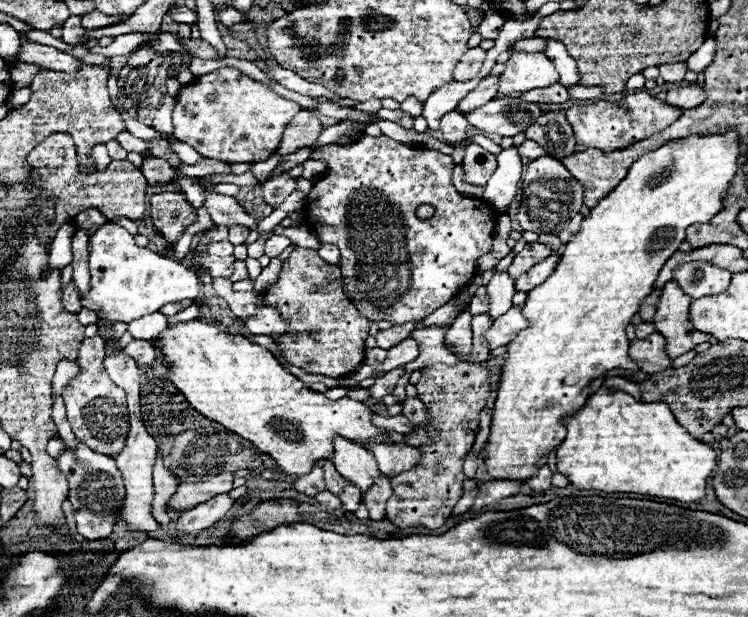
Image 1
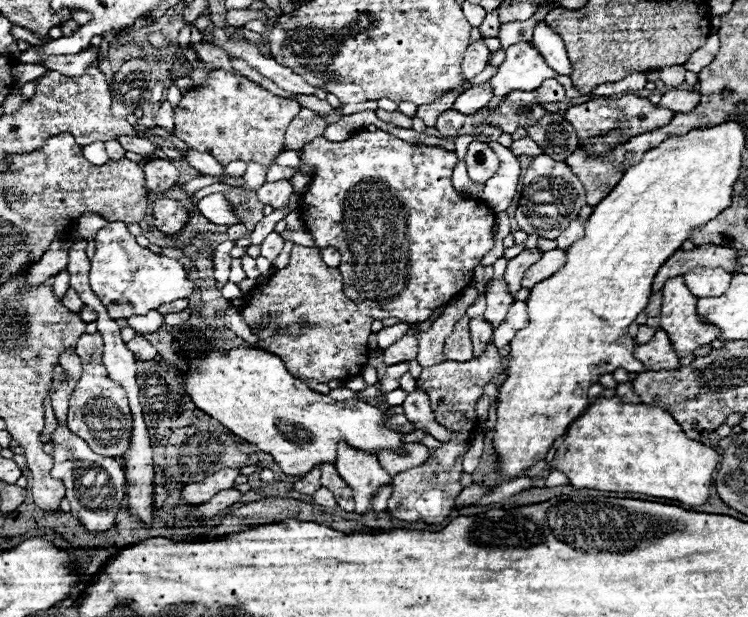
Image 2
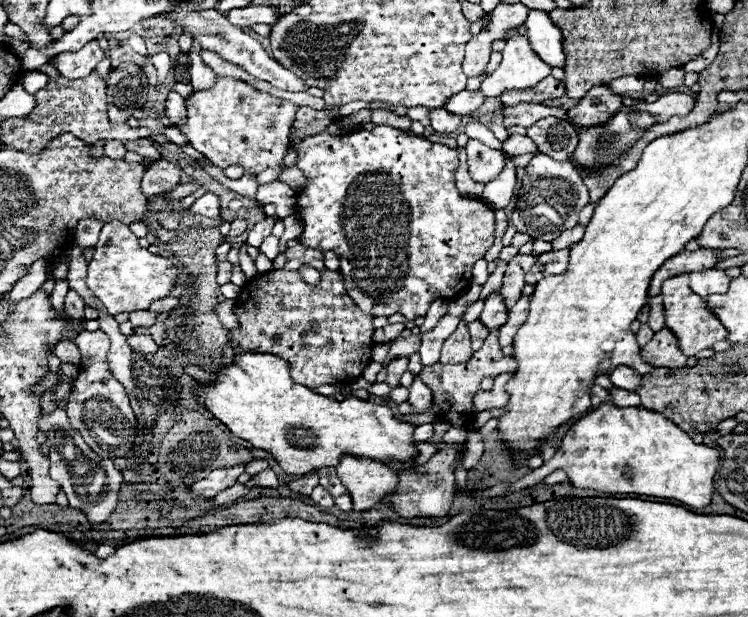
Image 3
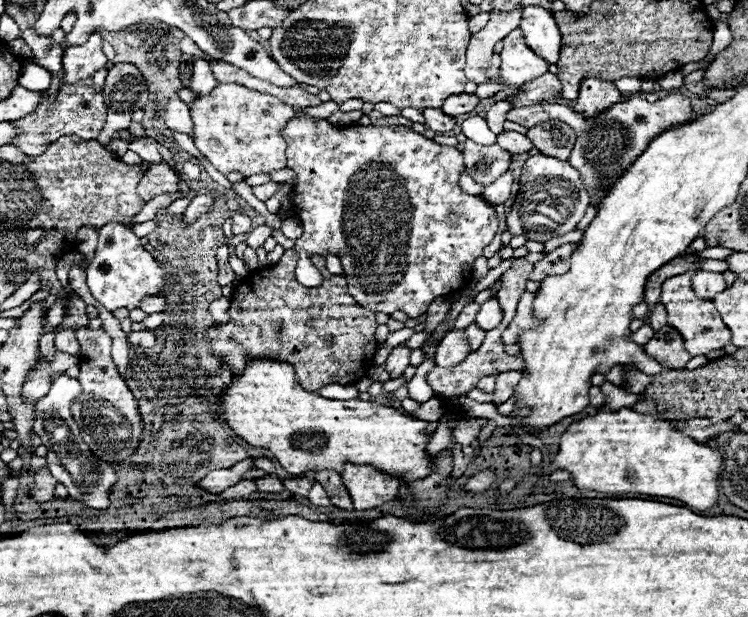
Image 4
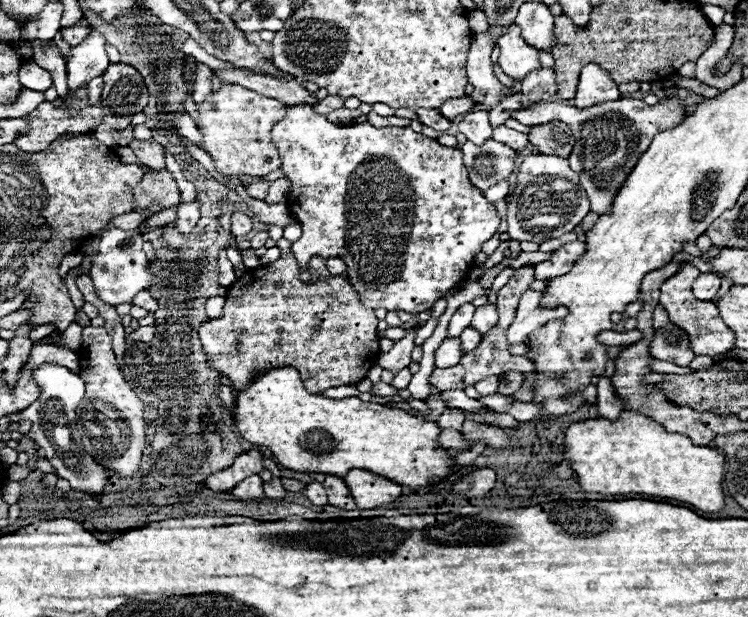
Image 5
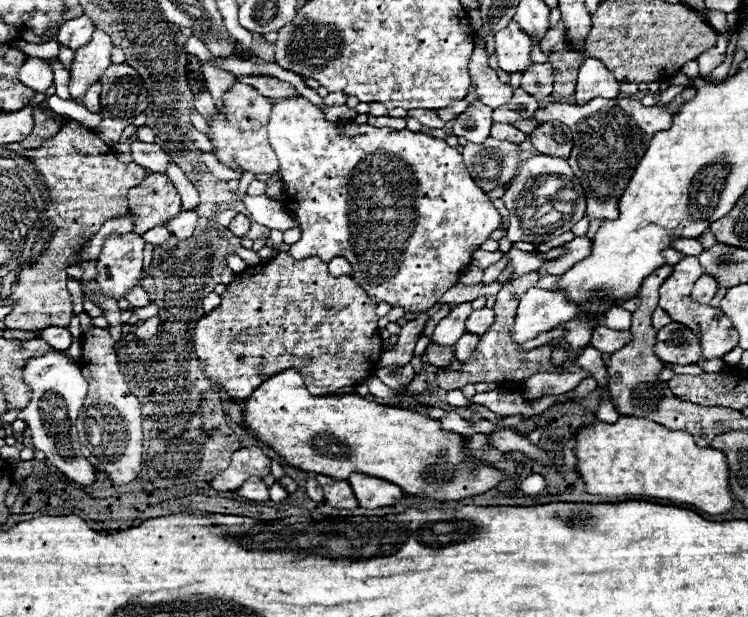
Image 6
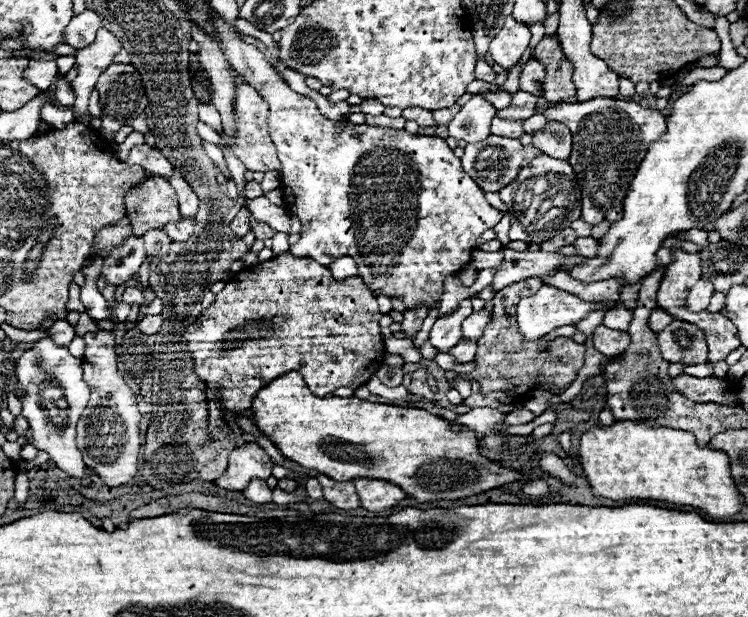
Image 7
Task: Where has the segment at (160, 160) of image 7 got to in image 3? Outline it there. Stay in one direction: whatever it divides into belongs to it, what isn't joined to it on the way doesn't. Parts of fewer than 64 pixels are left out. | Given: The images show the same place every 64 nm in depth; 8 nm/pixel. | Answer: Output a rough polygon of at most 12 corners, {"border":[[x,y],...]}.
{"border":[[150,138],[124,142],[148,162],[162,158]]}

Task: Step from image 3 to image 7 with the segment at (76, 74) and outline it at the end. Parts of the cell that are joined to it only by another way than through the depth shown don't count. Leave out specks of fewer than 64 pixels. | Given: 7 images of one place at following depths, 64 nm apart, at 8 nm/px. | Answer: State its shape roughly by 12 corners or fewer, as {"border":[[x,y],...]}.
{"border":[[98,30],[78,50],[72,80],[74,110],[88,116],[88,98],[98,76],[122,50],[120,40]]}

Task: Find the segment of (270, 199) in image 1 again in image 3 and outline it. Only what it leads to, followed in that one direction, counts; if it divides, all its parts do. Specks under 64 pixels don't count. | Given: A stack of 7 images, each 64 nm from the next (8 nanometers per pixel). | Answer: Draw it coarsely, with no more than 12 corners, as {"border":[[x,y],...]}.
{"border":[[284,182],[258,186],[256,200],[276,204],[276,212],[294,212],[296,192]]}

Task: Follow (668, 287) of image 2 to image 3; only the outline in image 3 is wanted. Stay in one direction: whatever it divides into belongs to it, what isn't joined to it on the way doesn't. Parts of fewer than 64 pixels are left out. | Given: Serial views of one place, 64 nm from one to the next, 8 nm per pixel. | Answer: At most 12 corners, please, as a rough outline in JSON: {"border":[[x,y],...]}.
{"border":[[688,274],[662,284],[666,328],[686,356],[726,340]]}

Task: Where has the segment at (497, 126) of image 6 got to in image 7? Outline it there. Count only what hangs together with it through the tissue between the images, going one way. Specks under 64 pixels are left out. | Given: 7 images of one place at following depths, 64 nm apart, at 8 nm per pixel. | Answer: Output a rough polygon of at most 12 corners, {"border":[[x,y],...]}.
{"border":[[492,118],[490,130],[497,136],[524,134],[522,120]]}

